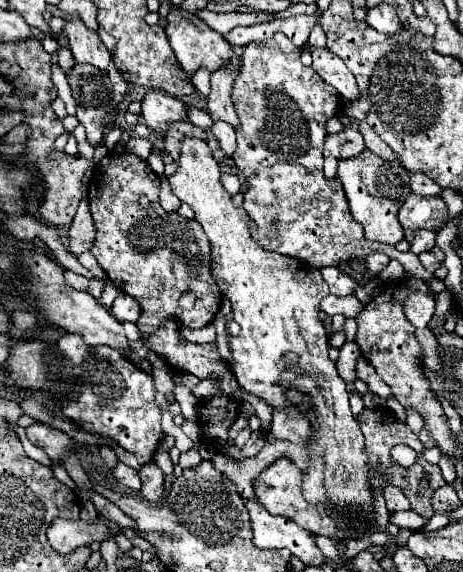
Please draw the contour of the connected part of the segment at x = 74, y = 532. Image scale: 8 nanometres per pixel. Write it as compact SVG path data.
M102 517L96 521L68 521L54 519L48 527L48 541L58 553L72 553L80 545L90 545L92 541L104 541L112 533Z

